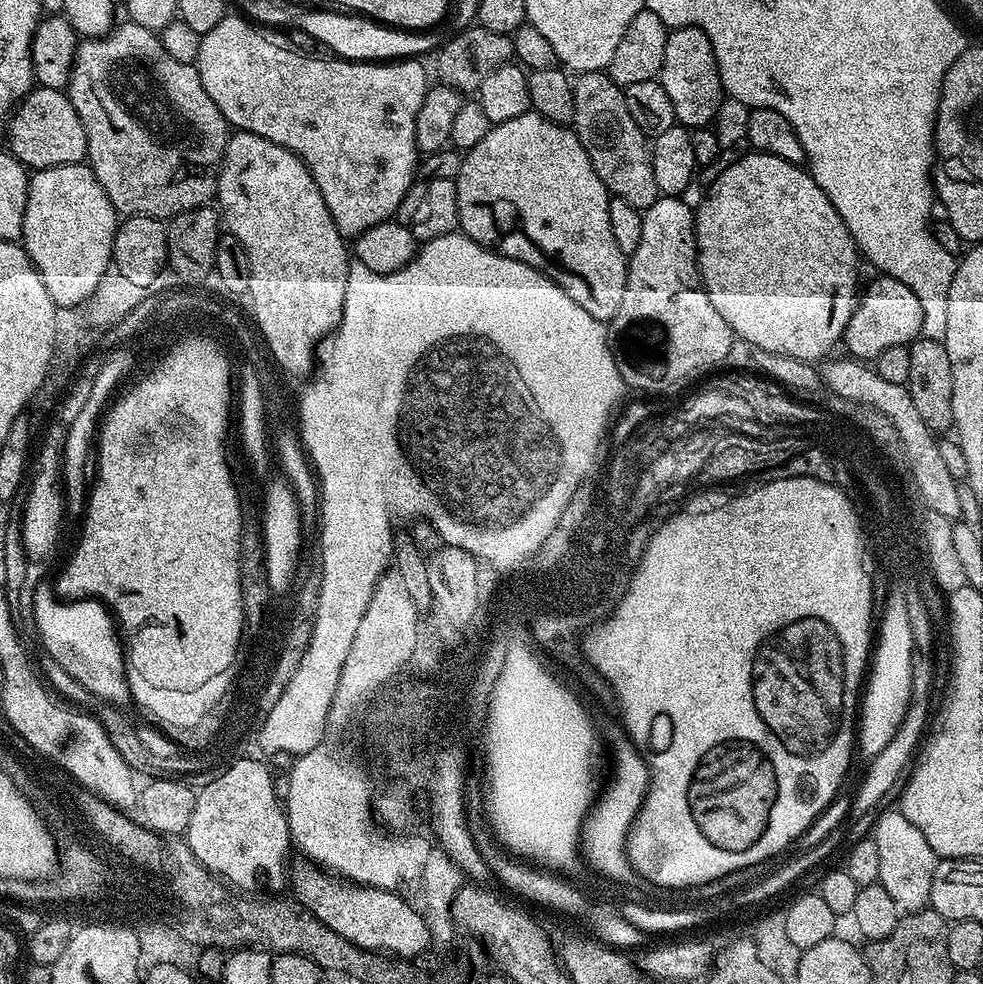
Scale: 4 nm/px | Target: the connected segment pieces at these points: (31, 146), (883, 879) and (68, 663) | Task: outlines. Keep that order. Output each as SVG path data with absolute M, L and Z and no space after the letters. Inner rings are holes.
M33 87L16 105L6 125L6 131L7 151L29 170L82 164L88 159L86 130L82 130L82 118L78 118L78 110L74 110L67 91Z
M899 810L880 812L870 833L871 840L878 846L879 884L894 898L897 908L911 914L920 911L928 904L930 898L930 882L934 882L934 870L938 857L930 842L926 842L922 830L910 822Z
M41 586L36 589L36 632L40 640L44 643L44 652L70 674L83 686L85 693L90 697L97 696L100 700L105 700L105 705L120 706L118 704L129 703L130 693L128 691L128 677L124 671L124 661L126 659L126 648L118 635L117 625L114 617L107 607L99 600L73 600L65 602L59 599L51 587Z

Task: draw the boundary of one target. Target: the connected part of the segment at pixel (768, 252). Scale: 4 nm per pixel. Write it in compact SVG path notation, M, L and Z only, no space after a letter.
M749 151L749 156L728 164L716 176L716 181L708 188L700 208L695 209L696 217L696 259L700 266L700 279L704 281L706 294L710 294L710 302L714 302L714 310L726 318L726 326L730 326L733 337L750 342L754 346L762 346L762 350L770 350L770 354L778 354L795 360L820 362L829 355L828 352L835 344L839 345L844 339L844 331L850 322L852 312L858 303L858 288L856 292L856 260L858 249L852 240L846 222L830 206L830 198L822 194L818 182L801 165L791 164L774 154Z

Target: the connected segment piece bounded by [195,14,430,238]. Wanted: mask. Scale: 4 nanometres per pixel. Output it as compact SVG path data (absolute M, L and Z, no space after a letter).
M235 14L224 16L222 22L218 22L218 26L214 26L214 30L210 30L206 35L200 37L195 65L202 78L202 86L206 89L206 94L210 94L214 106L218 106L218 110L222 110L222 114L228 119L229 125L233 129L258 134L262 138L290 150L307 166L326 202L326 210L330 210L330 214L334 218L334 226L338 226L338 230L344 237L361 236L366 230L370 230L370 226L378 226L382 222L393 219L406 190L410 190L412 181L416 179L418 153L414 138L414 122L418 118L418 110L422 110L422 102L430 87L428 76L424 73L423 66L419 64L421 61L416 58L404 58L399 62L357 62L343 58L323 60L320 56L303 56L300 52L291 52L290 49L283 48L282 45L275 44L272 40L267 40L260 33L263 31L255 23L249 22L243 15L240 16L235 16Z

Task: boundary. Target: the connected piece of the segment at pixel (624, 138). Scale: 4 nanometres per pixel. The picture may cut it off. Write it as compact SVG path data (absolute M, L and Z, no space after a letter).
M607 71L581 72L572 84L572 101L574 131L594 166L594 174L602 178L609 194L641 210L654 206L661 194L654 182L650 140L638 130L638 122L626 107L624 89L608 77Z

